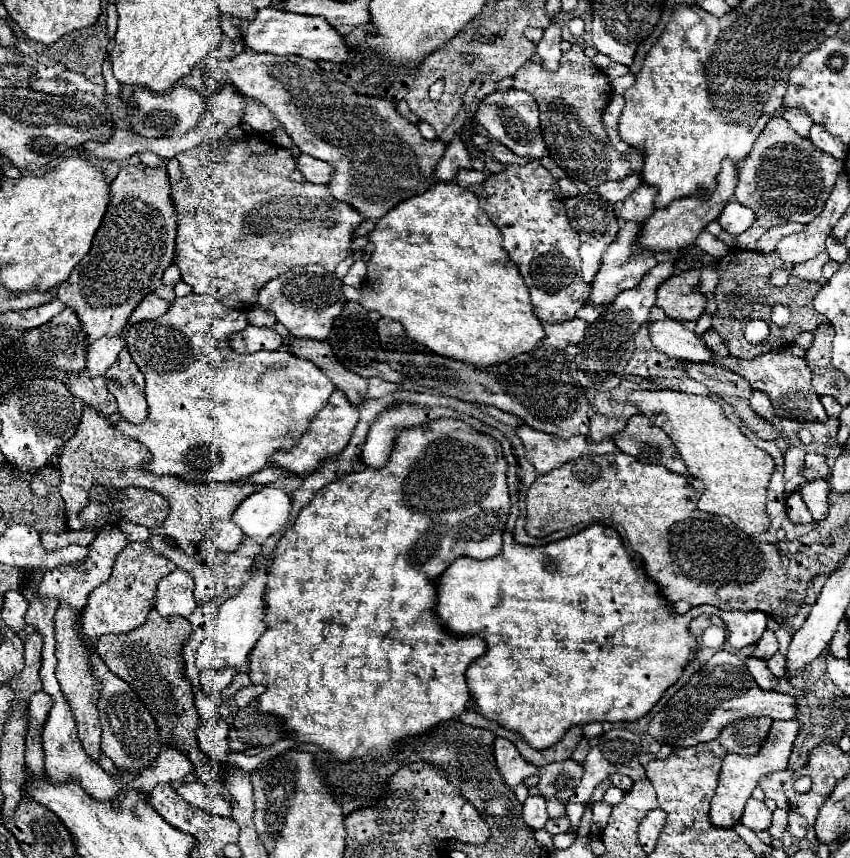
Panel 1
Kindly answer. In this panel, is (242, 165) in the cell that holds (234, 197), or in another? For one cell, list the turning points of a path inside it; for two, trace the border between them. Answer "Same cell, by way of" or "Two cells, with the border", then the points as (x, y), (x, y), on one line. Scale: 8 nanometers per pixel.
Same cell, by way of (237, 179)

